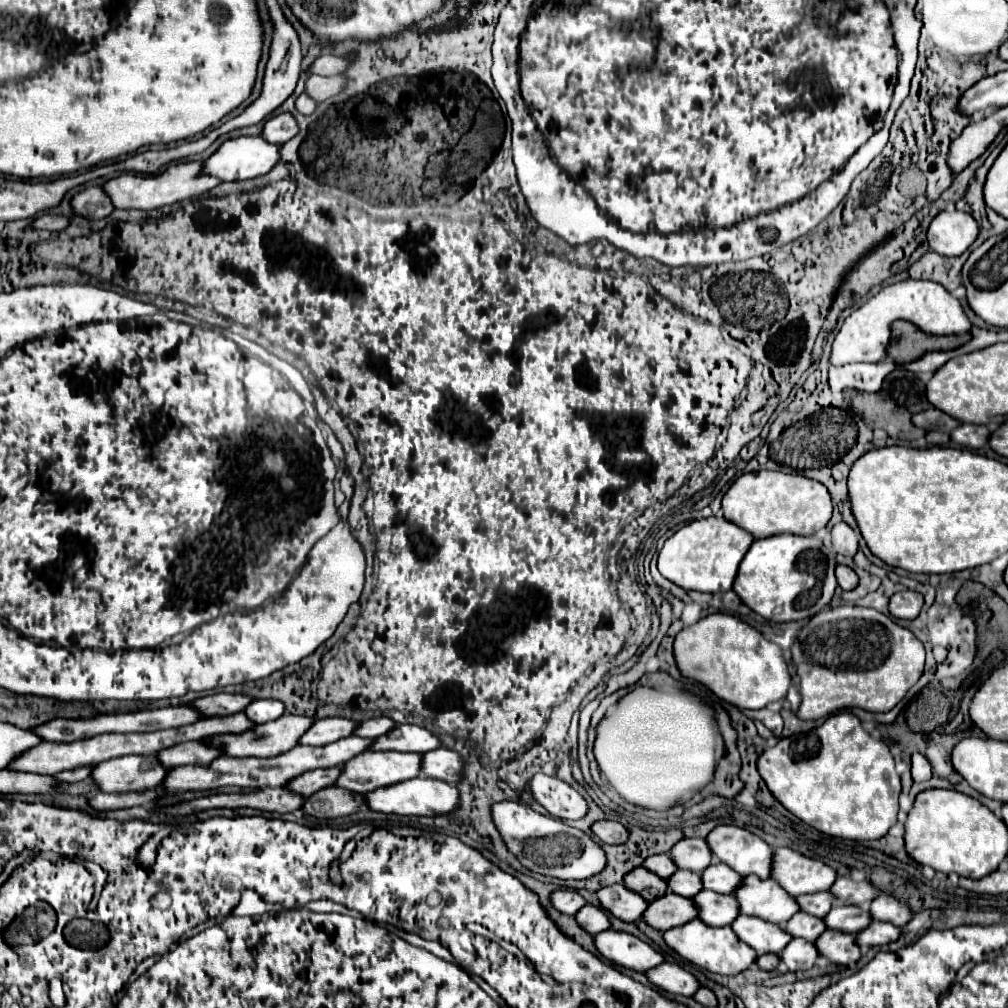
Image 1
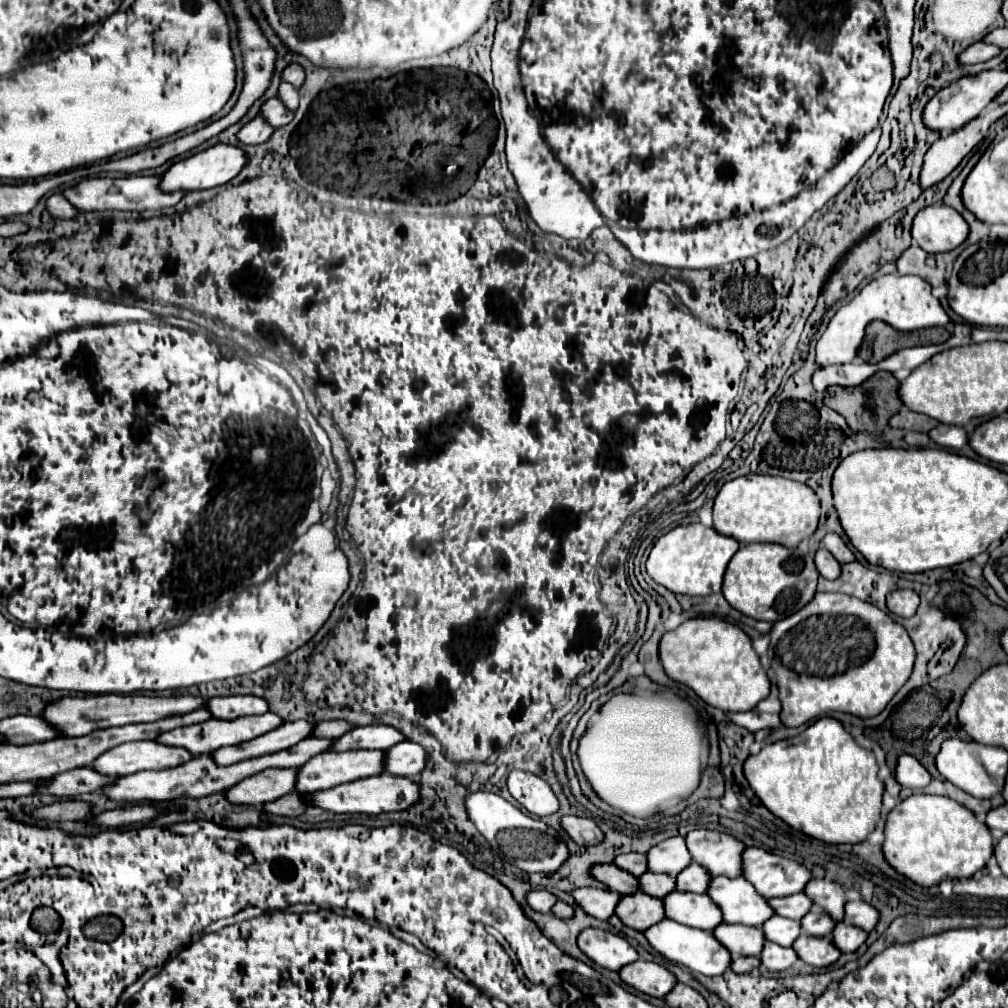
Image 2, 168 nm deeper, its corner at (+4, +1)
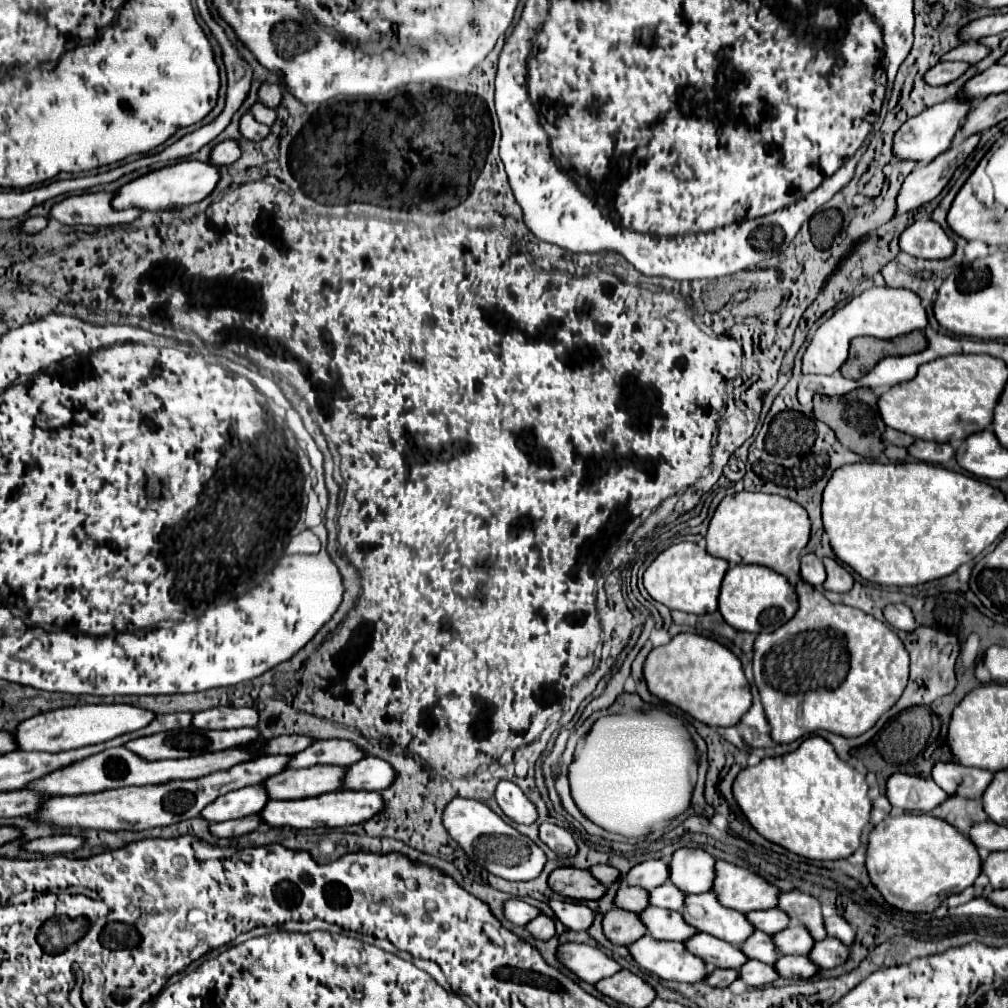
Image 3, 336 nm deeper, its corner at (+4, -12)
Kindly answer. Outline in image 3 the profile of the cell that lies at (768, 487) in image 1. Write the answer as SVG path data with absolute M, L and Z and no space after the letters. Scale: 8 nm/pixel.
M739 492L733 496L725 496L723 502L717 506L709 530L707 530L707 552L725 558L731 566L735 564L763 564L783 576L789 578L791 584L797 584L801 580L799 576L799 554L807 546L811 534L811 520L807 518L807 510L803 510L797 502L791 502L789 498L779 498L775 494L763 494L763 492Z

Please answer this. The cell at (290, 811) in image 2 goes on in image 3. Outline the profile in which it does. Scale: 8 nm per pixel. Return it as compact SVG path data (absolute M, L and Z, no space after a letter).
M251 814L251 816L239 818L239 820L227 820L227 822L219 822L219 824L211 824L211 832L219 838L233 838L233 836L253 832L261 824L263 824L263 818L259 814Z

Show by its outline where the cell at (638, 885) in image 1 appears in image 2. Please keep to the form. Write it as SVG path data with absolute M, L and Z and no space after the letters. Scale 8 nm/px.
M609 863L609 865L593 865L589 871L591 871L591 877L605 883L611 891L617 891L619 895L637 891L637 877L631 877L627 871L619 869L613 863Z

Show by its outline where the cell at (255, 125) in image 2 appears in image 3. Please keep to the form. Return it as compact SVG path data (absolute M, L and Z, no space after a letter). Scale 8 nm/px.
M225 140L221 144L217 144L211 152L211 164L215 166L223 166L223 164L233 164L241 158L241 148L237 140Z

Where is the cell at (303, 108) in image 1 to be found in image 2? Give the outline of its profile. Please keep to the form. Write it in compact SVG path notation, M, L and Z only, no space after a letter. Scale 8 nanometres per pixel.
M267 99L267 101L261 105L261 117L263 117L273 129L277 129L277 127L283 127L285 123L291 121L293 111L287 111L287 109L281 105L281 101L277 101L277 99Z

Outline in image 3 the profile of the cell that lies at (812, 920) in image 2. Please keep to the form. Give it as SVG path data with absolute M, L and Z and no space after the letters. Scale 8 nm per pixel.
M803 924L789 926L773 936L779 954L803 954L807 956L811 952L811 946L815 940L811 940L811 934L807 934L807 928Z

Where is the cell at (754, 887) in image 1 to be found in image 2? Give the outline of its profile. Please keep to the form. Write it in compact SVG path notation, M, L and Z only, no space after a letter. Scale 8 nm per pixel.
M713 877L707 887L707 895L721 909L725 923L741 923L759 927L767 917L771 917L771 909L759 893L755 893L753 885L743 877Z

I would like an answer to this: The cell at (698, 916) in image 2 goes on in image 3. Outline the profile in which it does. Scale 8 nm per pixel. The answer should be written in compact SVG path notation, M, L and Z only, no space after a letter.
M649 906L647 910L641 912L641 920L647 926L649 934L657 940L685 942L687 938L695 936L695 932L699 932L693 926L687 926L687 922L683 922L683 914L675 912L675 910L671 912L671 910Z

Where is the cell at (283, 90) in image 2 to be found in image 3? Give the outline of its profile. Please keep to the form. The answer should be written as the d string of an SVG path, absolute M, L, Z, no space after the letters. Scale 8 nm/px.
M257 102L257 104L251 108L251 114L253 114L253 116L259 120L259 122L263 122L263 124L267 124L267 126L275 124L275 118L277 118L275 108L263 106L263 102Z

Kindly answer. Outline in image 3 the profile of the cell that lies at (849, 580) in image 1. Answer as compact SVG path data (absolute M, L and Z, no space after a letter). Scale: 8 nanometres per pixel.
M807 554L801 558L801 578L811 586L819 588L825 582L825 566L815 554Z

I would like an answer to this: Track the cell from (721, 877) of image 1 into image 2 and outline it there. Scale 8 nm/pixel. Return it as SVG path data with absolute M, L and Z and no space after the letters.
M691 863L689 867L685 867L677 875L675 889L677 891L689 891L689 893L705 893L709 879L711 877L707 877L707 869L699 869L699 865Z

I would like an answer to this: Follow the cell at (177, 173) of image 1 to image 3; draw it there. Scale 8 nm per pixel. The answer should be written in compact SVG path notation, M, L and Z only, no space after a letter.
M83 192L73 194L61 200L51 208L51 218L59 220L61 224L87 224L87 226L113 226L113 224L129 224L135 222L143 210L127 208L115 210L111 206L111 198L115 194L109 192Z

